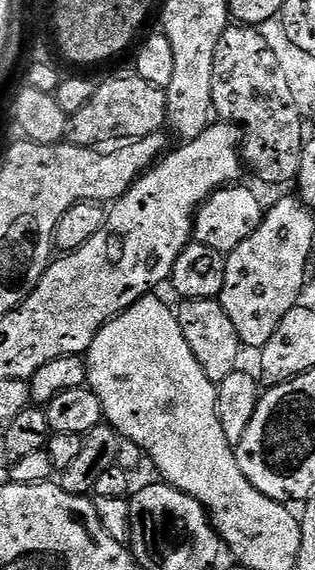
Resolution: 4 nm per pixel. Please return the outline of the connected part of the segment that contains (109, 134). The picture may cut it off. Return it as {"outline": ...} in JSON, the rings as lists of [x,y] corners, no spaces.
{"outline":[[[134,72],[115,74],[112,78],[107,78],[104,82],[100,81],[98,85],[96,85],[89,104],[84,104],[81,107],[81,112],[70,115],[69,142],[70,145],[73,146],[103,148],[108,144],[132,142],[133,140],[144,138],[150,134],[158,134],[167,125],[167,91],[164,87],[149,84],[149,80],[141,80],[141,76]]]}

